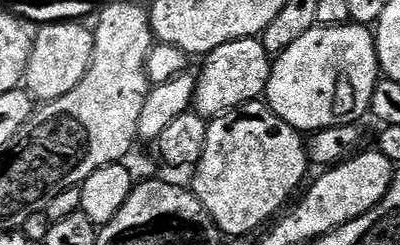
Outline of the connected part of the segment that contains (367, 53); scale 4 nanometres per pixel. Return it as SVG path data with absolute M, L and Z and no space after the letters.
M352 22L342 23L340 27L316 25L297 37L297 41L293 41L293 45L289 45L289 49L282 51L272 62L265 102L281 121L300 133L320 131L346 123L358 124L359 118L370 112L371 98L380 78L379 54L371 27L362 27L359 23Z

